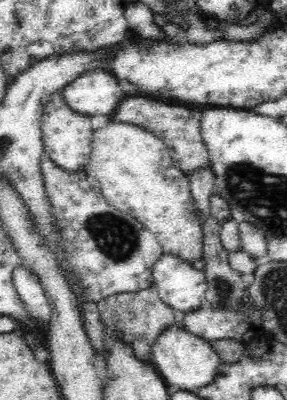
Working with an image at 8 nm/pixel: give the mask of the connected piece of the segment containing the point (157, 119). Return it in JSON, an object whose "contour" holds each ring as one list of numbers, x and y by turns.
{"contour":[[130,95,130,99,123,99,116,108,111,119,118,119,130,125,140,126,159,137,169,149,175,166,188,176,196,169,206,167,211,163,210,152,206,149,200,133,200,111,192,106,167,101,154,101,150,97]]}

